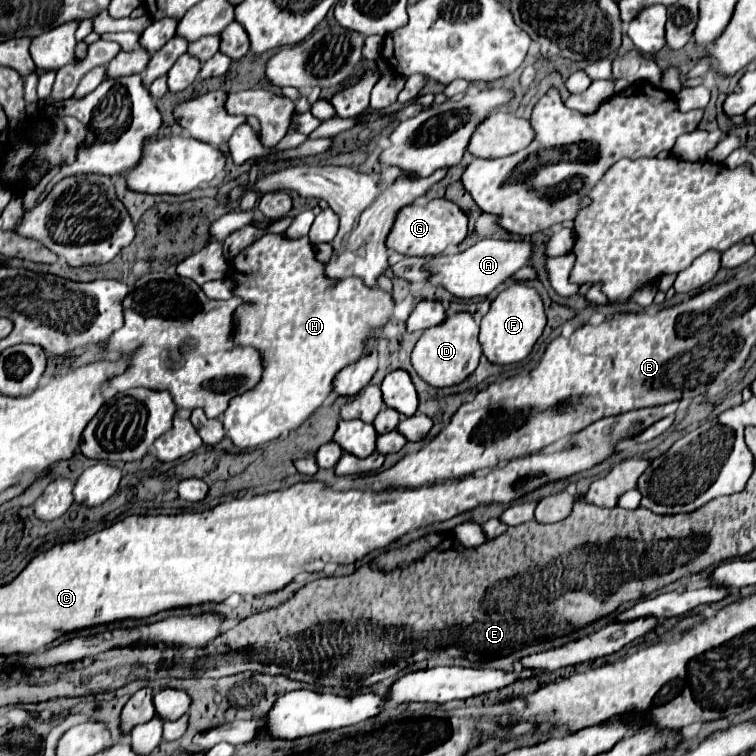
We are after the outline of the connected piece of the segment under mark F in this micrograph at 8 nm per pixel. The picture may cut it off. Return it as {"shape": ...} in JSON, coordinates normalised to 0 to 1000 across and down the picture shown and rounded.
{"shape":[[[680,373],[656,392],[656,397],[648,402],[646,415],[635,429],[632,452],[638,458],[638,468],[651,481],[661,481],[661,484],[688,479],[704,466],[706,455],[720,439],[720,431],[722,431],[722,415],[712,386],[696,378],[693,373]]]}

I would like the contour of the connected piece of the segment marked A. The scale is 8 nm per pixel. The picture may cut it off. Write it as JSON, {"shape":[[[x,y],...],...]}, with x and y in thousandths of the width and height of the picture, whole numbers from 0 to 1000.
{"shape":[[[635,317],[632,323],[616,328],[614,333],[606,333],[601,339],[590,339],[582,336],[577,341],[561,341],[561,360],[569,368],[582,368],[582,378],[590,381],[595,389],[606,392],[606,394],[630,394],[630,392],[643,392],[648,389],[653,381],[659,381],[661,376],[669,373],[669,368],[675,368],[683,357],[688,357],[690,352],[698,349],[698,339],[701,339],[701,320],[693,317]]]}

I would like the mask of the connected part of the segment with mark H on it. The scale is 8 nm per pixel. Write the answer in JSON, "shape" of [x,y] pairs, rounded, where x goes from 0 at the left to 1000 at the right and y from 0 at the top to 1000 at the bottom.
{"shape":[[[352,310],[352,312],[347,312],[344,317],[339,317],[333,325],[328,325],[323,333],[317,333],[312,341],[307,341],[307,365],[304,365],[304,368],[307,368],[307,373],[310,373],[310,392],[317,392],[317,394],[333,399],[333,402],[323,402],[323,405],[317,405],[317,407],[312,410],[312,437],[310,437],[312,442],[310,442],[310,450],[312,450],[315,455],[320,455],[320,458],[333,458],[333,460],[339,460],[339,463],[347,468],[347,474],[349,474],[349,500],[347,500],[347,505],[344,505],[339,513],[333,513],[331,519],[323,519],[323,521],[307,526],[302,542],[299,542],[299,545],[294,548],[294,553],[291,553],[291,558],[294,558],[296,569],[299,569],[299,577],[310,585],[310,590],[312,590],[315,595],[341,593],[341,590],[347,590],[347,587],[352,587],[352,585],[357,585],[357,582],[365,582],[365,579],[373,577],[376,571],[392,569],[407,550],[413,550],[415,542],[423,540],[423,534],[426,534],[426,532],[434,526],[434,521],[439,519],[439,503],[442,503],[442,497],[444,497],[455,484],[460,484],[460,481],[466,481],[466,479],[471,479],[471,476],[476,474],[476,468],[481,466],[481,447],[487,447],[489,437],[492,437],[492,434],[500,434],[500,431],[508,431],[508,429],[513,426],[516,415],[519,415],[521,399],[519,399],[519,392],[513,392],[508,384],[503,384],[503,381],[484,381],[484,378],[479,376],[476,368],[458,368],[458,370],[450,370],[450,373],[434,370],[434,368],[429,368],[429,360],[426,360],[426,357],[429,357],[429,349],[421,347],[421,344],[415,341],[413,323],[410,323],[407,315],[384,317],[384,315],[376,315],[373,310]]]}

